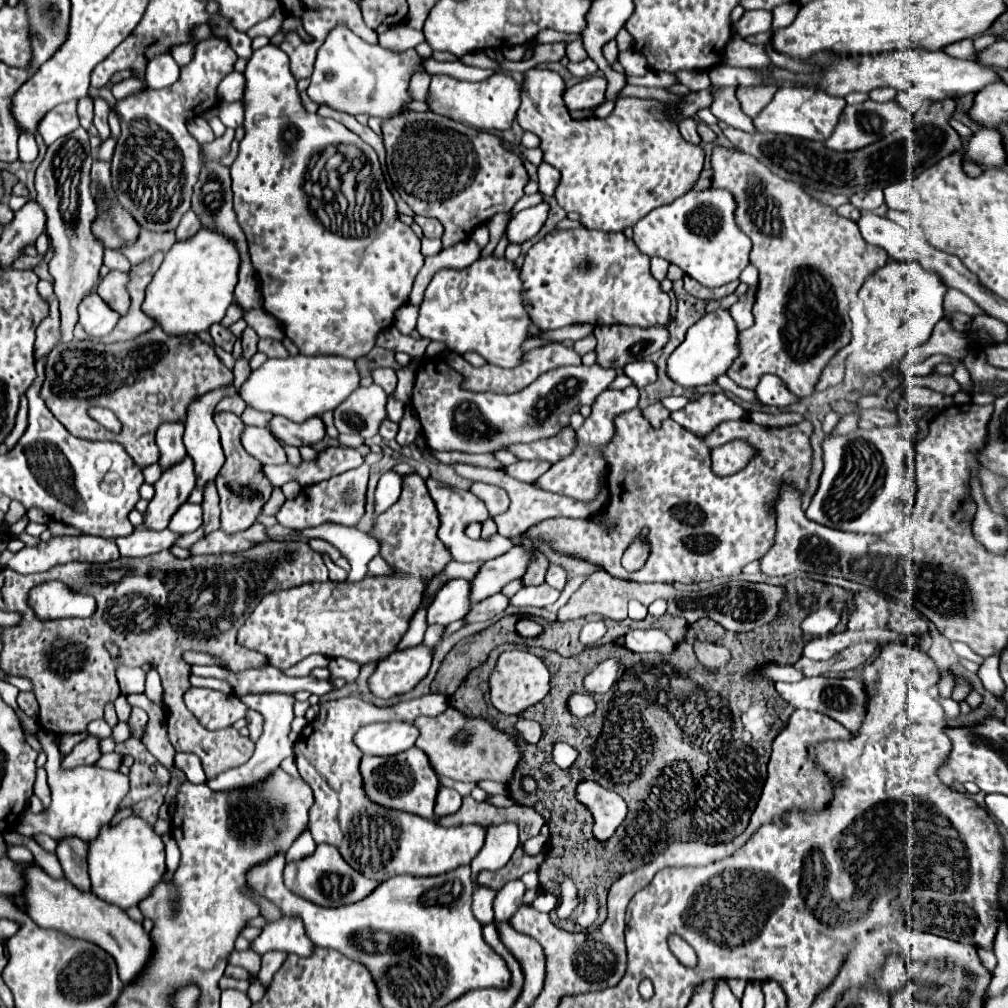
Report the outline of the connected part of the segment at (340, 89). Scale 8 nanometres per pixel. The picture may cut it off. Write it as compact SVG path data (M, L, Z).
M340 24L330 30L326 42L320 48L312 72L312 82L306 92L314 102L328 104L340 112L354 116L364 112L368 116L392 118L400 114L402 106L410 100L408 80L416 70L422 70L416 50L406 50L400 54L386 48L382 50L382 46L364 42L360 36L348 30L348 26Z

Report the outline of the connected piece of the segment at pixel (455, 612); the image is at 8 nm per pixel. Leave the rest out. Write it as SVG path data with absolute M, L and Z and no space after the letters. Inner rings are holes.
M462 578L450 580L438 592L434 602L430 604L428 614L426 614L426 624L428 626L434 626L434 624L448 626L454 620L460 620L470 608L468 592L470 592L470 582L468 580L462 580Z

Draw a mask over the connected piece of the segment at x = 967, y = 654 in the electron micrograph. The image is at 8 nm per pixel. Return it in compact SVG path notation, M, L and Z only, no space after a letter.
M954 642L954 644L952 644L952 648L954 648L954 652L956 652L958 656L964 656L964 658L968 658L968 660L976 662L976 664L982 664L982 662L984 662L984 658L982 658L982 656L974 654L974 652L972 652L966 644L962 644L962 642Z

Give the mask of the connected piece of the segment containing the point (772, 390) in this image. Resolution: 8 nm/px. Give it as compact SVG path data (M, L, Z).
M764 374L760 378L760 382L756 386L756 396L762 404L780 406L780 408L800 402L800 398L796 394L792 394L792 390L786 386L786 382L774 374Z

